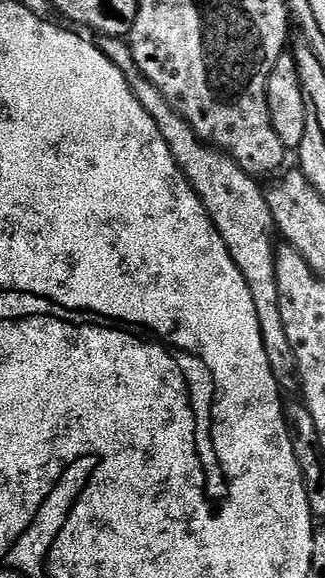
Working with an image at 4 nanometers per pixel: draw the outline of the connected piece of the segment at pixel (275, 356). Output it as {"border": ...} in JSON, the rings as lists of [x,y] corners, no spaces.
{"border":[[[99,37],[99,49],[127,77],[131,89],[137,95],[141,107],[155,120],[161,131],[161,139],[169,147],[177,167],[185,175],[189,187],[201,199],[213,227],[225,239],[225,247],[237,263],[237,271],[245,275],[249,283],[249,295],[253,295],[253,307],[257,307],[257,323],[261,323],[261,339],[265,343],[265,355],[269,355],[269,367],[277,379],[280,390],[296,388],[297,370],[295,356],[289,347],[289,335],[285,335],[285,325],[281,323],[281,305],[277,295],[277,275],[275,274],[275,250],[277,230],[273,223],[273,211],[269,211],[267,195],[262,185],[236,163],[236,161],[207,145],[189,127],[187,120],[168,105],[165,95],[141,75],[137,63],[133,63],[131,46],[122,37]]]}

